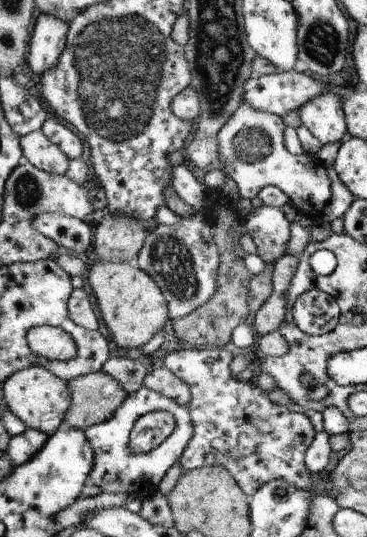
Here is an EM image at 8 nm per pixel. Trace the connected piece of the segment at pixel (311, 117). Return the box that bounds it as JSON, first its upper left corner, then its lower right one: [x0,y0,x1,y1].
[299,93,348,145]

